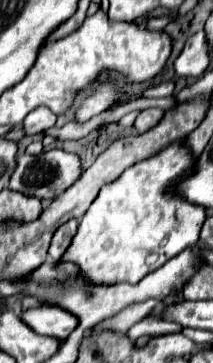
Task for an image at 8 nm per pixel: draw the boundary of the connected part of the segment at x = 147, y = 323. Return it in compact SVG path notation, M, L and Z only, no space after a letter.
M144 317L127 334L130 339L138 339L142 335L168 335L168 333L178 333L178 331L182 331L182 327L178 323L160 321L156 317Z

